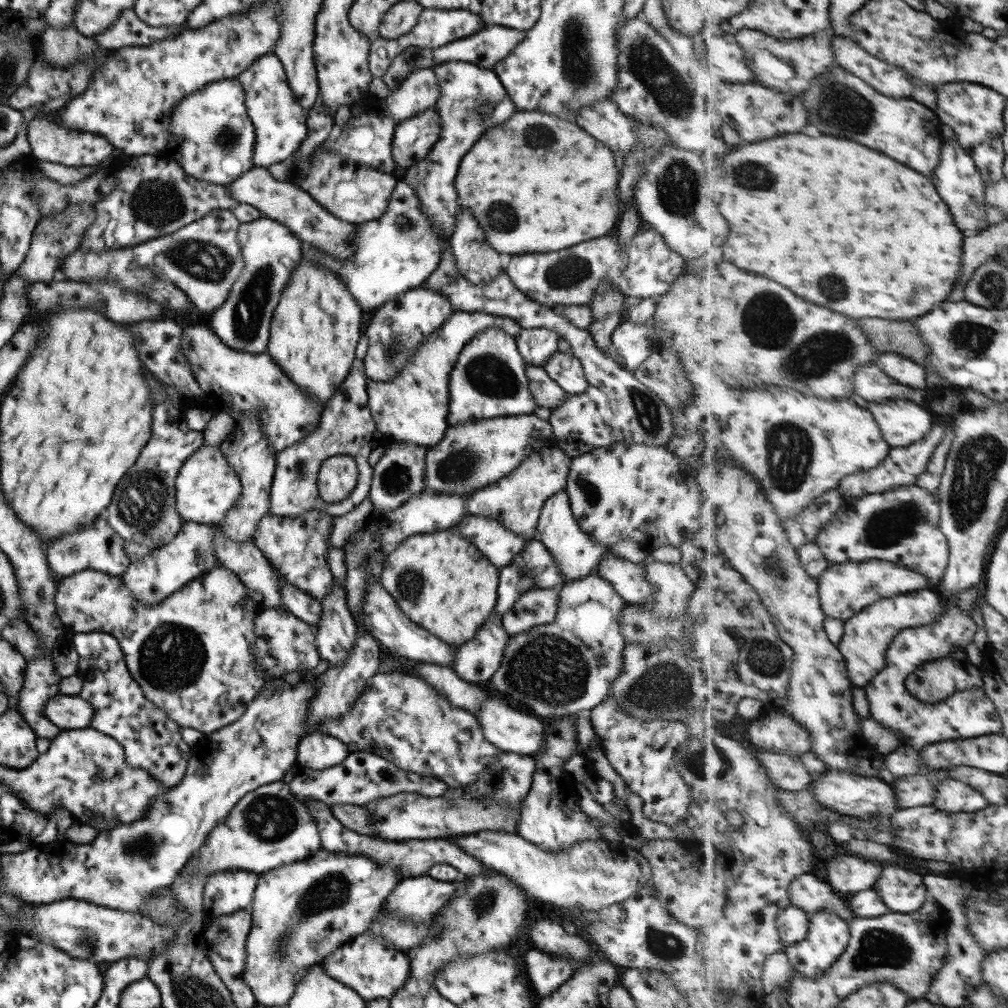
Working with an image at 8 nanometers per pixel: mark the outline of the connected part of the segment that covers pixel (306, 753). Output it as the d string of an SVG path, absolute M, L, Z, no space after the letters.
M322 732L308 733L300 739L296 761L314 770L340 764L352 752L347 744Z

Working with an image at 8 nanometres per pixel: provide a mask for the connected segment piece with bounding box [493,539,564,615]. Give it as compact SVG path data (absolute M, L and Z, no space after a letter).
M538 539L531 540L509 566L504 566L498 570L497 602L493 612L503 615L528 590L562 588L563 586L564 577L562 577L555 559L550 555L549 550L546 549L546 545L542 544L542 541Z

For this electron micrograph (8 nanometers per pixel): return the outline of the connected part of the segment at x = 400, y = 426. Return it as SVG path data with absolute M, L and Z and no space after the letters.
M453 311L437 332L430 333L406 361L406 365L390 381L367 379L368 406L377 424L377 430L384 439L406 441L424 446L438 445L449 428L448 410L450 402L450 373L466 343L472 341L480 331L488 327L500 327L518 339L522 326L513 318L490 315L484 311Z

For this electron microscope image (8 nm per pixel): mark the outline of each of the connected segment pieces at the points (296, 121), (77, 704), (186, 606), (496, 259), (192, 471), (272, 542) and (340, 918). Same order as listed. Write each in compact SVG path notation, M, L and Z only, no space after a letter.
M266 53L256 59L252 65L237 77L245 94L245 105L248 116L255 128L255 144L254 144L254 167L269 167L275 162L283 162L292 158L294 152L300 148L300 142L308 136L306 128L307 115L302 109L302 105L296 101L296 96L290 89L287 75L282 66L281 60L274 53Z
M60 694L48 700L44 714L61 729L76 730L90 727L94 718L94 706L80 696Z
M221 564L191 580L162 602L152 605L142 604L134 598L120 576L97 570L81 570L60 581L54 603L56 614L72 635L92 631L114 635L120 641L126 668L141 686L145 698L164 710L166 716L180 727L194 728L204 734L227 727L244 714L260 688L271 679L260 676L262 667L260 662L256 666L252 655L256 638L254 618L262 608L248 596L248 589L238 575Z
M458 204L450 249L460 274L474 285L486 285L502 271L502 258L486 240L486 234L470 209Z
M203 444L194 452L179 470L175 481L176 509L182 521L216 525L222 522L226 512L232 509L242 495L240 477L234 472L219 446Z
M309 510L297 517L264 515L258 521L254 544L286 581L318 600L332 591L333 576L328 565L328 536L333 530L333 516L324 511Z
M322 848L304 860L286 863L258 874L250 907L251 930L246 942L246 967L243 977L257 1002L262 1007L287 1005L296 990L293 975L298 970L322 964L323 958L366 933L385 899L403 879L402 871L398 871L396 867L384 863L380 865L362 853L330 852Z

